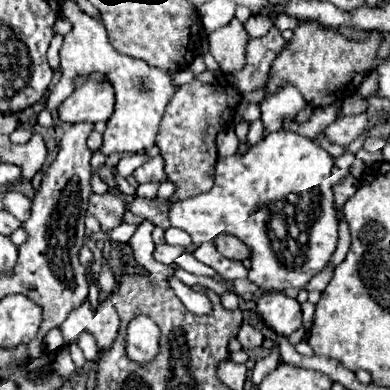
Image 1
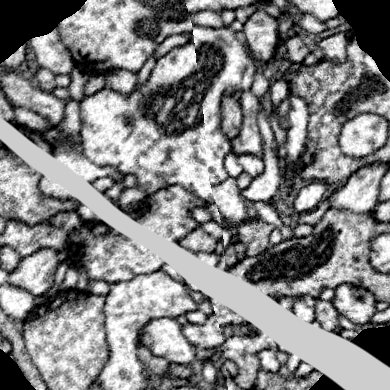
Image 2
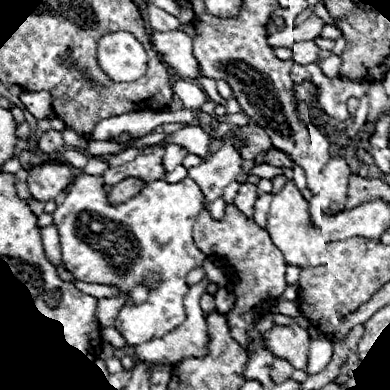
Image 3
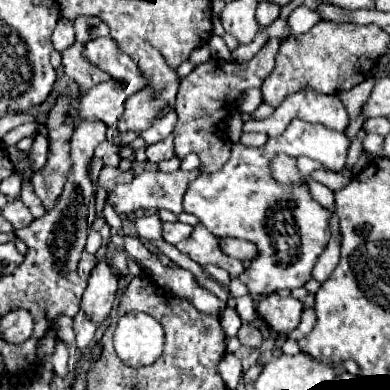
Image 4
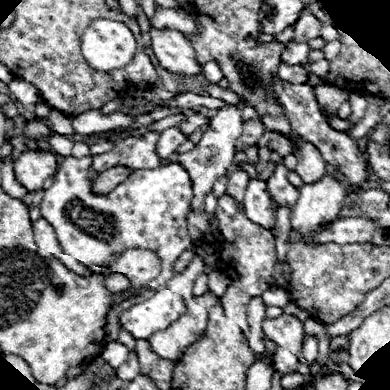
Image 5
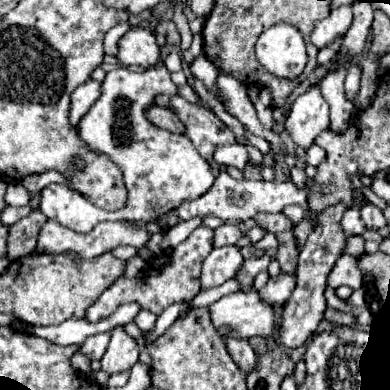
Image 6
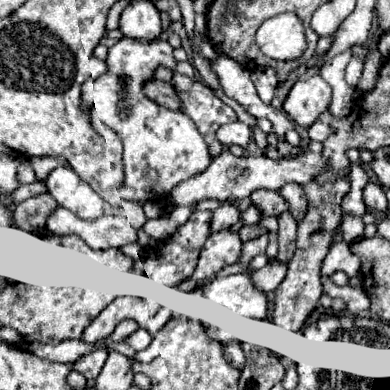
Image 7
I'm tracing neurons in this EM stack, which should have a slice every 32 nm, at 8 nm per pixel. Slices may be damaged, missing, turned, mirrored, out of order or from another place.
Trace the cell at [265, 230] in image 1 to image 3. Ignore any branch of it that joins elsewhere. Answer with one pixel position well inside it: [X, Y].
[118, 245]

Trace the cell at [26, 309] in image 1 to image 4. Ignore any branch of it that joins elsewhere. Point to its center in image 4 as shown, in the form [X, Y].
[18, 327]

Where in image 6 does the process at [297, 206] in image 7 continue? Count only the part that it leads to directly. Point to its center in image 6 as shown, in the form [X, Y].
[295, 213]

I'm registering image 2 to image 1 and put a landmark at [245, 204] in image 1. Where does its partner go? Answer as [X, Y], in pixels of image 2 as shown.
[169, 147]

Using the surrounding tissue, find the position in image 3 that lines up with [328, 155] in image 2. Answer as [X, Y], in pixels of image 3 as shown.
[150, 86]

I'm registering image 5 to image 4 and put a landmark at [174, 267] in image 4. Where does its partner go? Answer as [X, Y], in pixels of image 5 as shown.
[141, 118]

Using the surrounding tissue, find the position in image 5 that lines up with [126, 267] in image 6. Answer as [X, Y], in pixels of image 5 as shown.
[215, 288]

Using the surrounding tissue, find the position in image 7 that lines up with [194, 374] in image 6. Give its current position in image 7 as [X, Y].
[184, 377]

